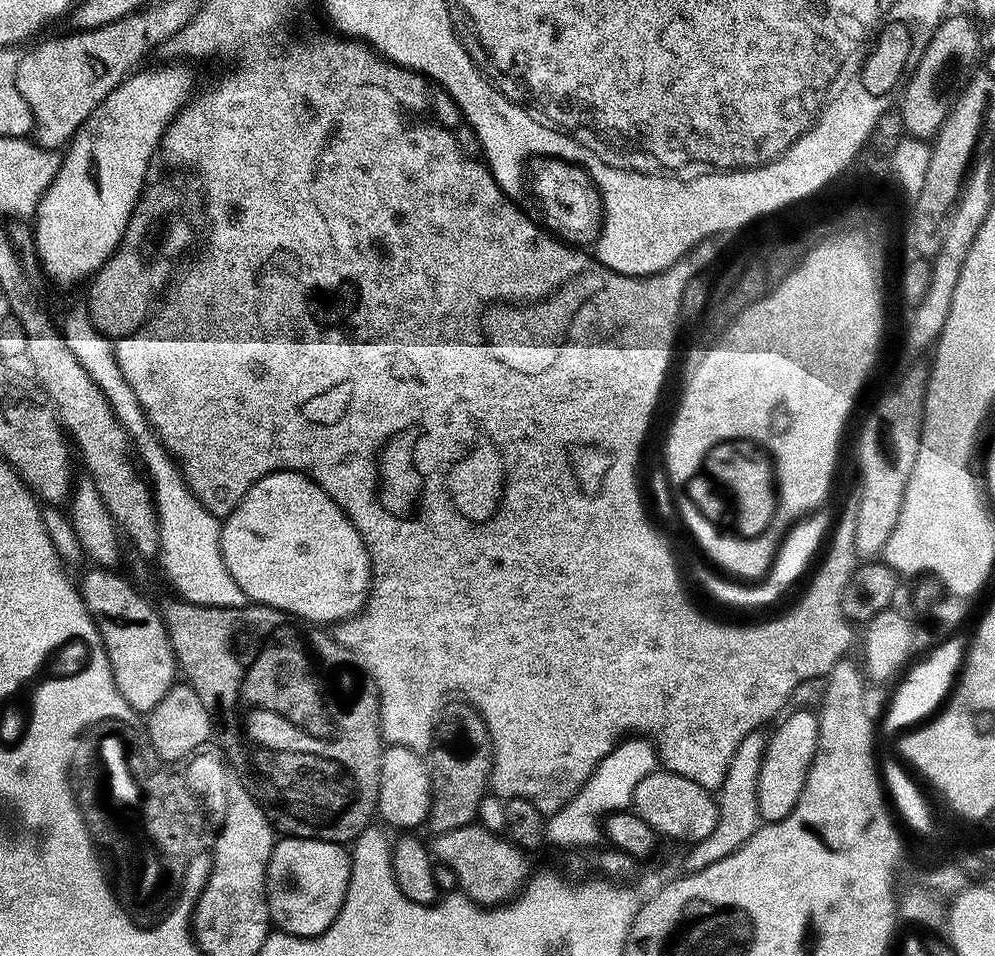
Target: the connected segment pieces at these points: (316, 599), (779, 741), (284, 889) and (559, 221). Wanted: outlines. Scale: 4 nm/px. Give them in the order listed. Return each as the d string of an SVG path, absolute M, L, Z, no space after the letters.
M290 471L272 472L266 478L254 482L252 489L242 498L242 502L238 502L238 506L229 516L223 517L220 528L222 561L225 562L231 577L242 588L251 603L265 604L271 608L289 612L291 616L299 616L301 620L317 626L335 626L341 620L359 616L364 609L364 604L368 600L368 590L372 586L372 560L368 556L358 530L349 522L347 514L320 489L320 485L309 480L307 476Z
M796 708L790 712L775 725L777 728L772 736L770 732L764 748L762 770L758 770L758 810L764 822L786 818L786 814L798 806L798 798L806 786L808 771L818 746L820 722L817 713L807 708Z
M297 836L280 839L272 845L264 873L271 923L279 931L289 932L292 936L322 934L332 925L334 918L338 918L344 905L352 873L349 849L325 840L300 840Z
M537 156L527 165L526 180L530 185L530 196L532 192L533 198L540 203L543 223L559 239L573 246L595 245L604 224L604 203L587 170L569 160Z

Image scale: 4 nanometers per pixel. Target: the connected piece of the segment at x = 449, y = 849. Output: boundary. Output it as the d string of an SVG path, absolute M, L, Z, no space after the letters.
M473 822L449 832L433 835L430 852L439 863L454 870L459 891L481 906L499 906L519 896L520 889L528 883L528 860L525 849L515 845L503 835L483 828Z

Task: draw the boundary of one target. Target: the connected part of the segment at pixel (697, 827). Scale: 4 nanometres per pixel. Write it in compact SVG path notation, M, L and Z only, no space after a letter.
M655 770L642 778L634 790L632 808L661 837L669 836L672 840L685 840L691 846L705 840L719 822L716 809L716 796L709 789L698 786L698 782L690 782L690 778L682 778L682 774L674 774L667 770Z

